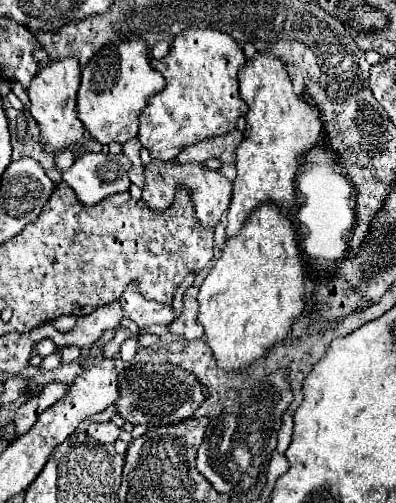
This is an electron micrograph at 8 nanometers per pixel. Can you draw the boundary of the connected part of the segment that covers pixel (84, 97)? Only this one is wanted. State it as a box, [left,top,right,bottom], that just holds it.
[76,40,164,144]

